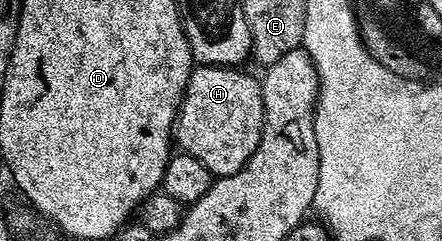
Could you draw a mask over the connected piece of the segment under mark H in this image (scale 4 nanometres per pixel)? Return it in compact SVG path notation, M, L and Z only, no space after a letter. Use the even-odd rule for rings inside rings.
M204 64L192 71L187 89L183 95L183 105L179 108L179 119L175 121L173 140L182 151L197 158L211 171L212 177L237 174L249 162L253 150L261 142L263 129L263 85L235 68L219 68L215 64Z

